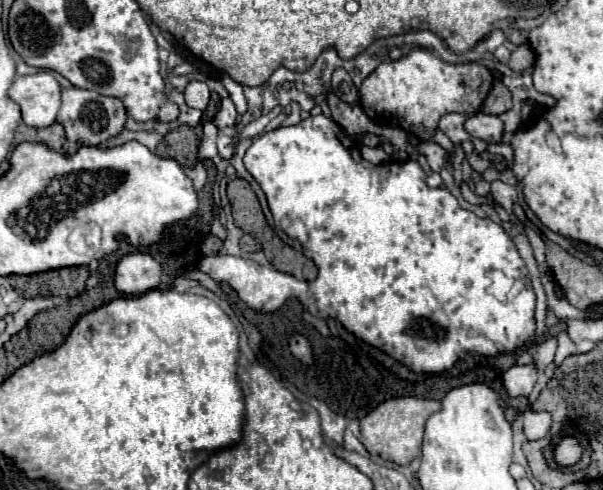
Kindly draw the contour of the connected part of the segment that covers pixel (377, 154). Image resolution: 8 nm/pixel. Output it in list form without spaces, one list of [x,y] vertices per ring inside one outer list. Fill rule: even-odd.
[[[380,146],[378,148],[360,148],[360,152],[362,152],[362,158],[372,164],[382,164],[390,160],[390,156]]]

